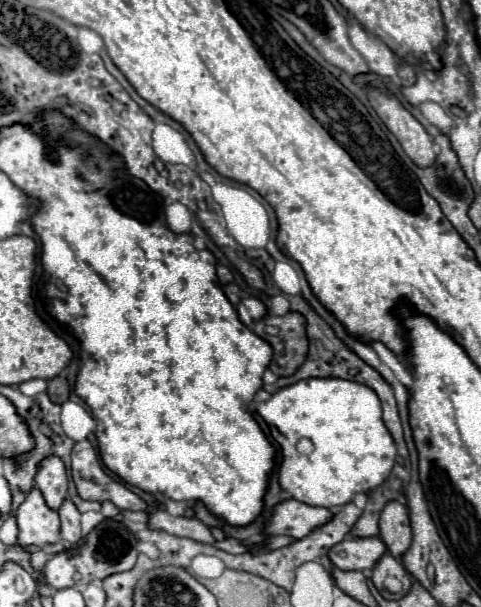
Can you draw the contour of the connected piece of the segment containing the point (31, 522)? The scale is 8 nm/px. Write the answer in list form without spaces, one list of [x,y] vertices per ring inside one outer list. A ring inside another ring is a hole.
[[[33,488],[25,502],[17,508],[17,526],[19,526],[19,546],[45,546],[51,542],[61,542],[59,516],[43,500],[43,494]]]

